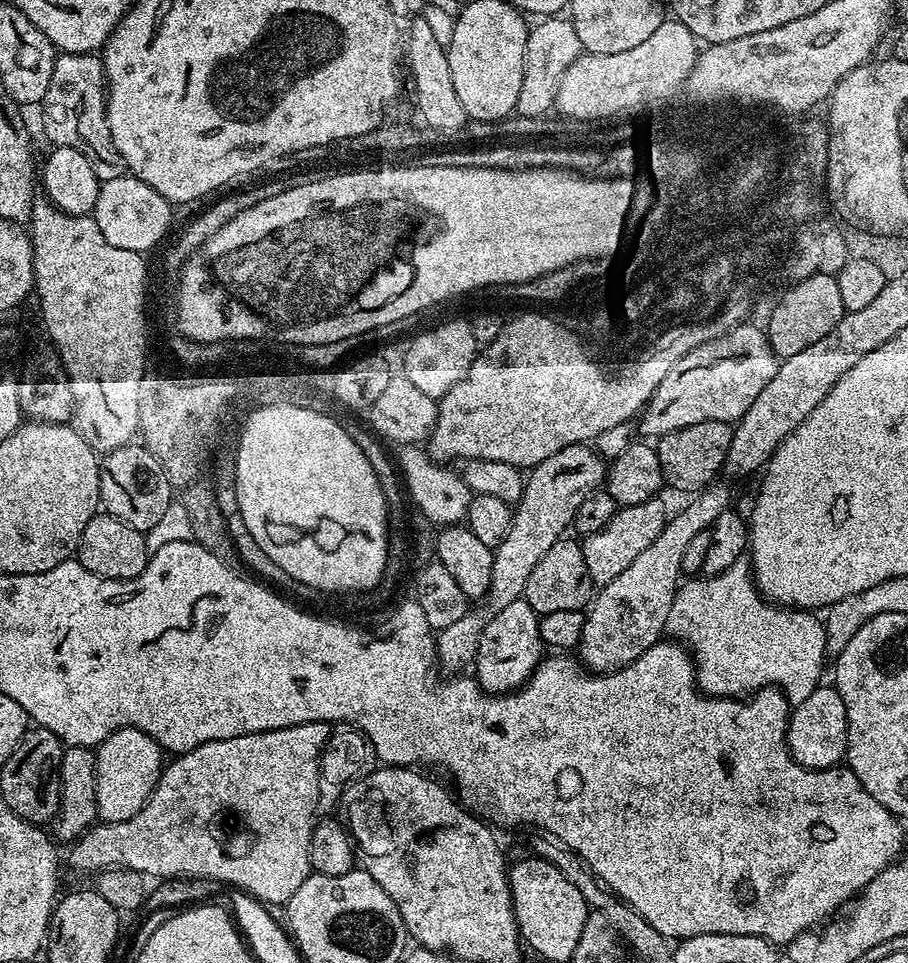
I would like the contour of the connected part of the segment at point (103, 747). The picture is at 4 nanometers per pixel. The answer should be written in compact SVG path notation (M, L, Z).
M123 728L110 734L95 749L96 754L96 814L105 824L126 822L142 810L150 798L162 771L162 749L137 728Z

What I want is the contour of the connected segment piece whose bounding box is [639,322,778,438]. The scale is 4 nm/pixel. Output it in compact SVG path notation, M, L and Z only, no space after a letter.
M741 322L729 332L723 332L717 340L690 350L690 354L658 382L658 390L654 390L639 417L641 430L652 436L648 438L659 438L698 422L732 424L744 417L754 398L762 394L766 382L774 378L778 367L778 357L768 345L765 329L748 323Z

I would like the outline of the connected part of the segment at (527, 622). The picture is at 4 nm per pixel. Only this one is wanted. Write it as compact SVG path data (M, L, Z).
M523 598L515 600L500 613L494 614L486 626L476 651L475 679L479 680L480 687L489 694L514 692L530 679L545 652L546 645L540 641L540 617Z

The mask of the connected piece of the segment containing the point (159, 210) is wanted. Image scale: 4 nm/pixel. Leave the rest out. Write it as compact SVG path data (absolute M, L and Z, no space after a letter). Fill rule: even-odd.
M125 174L118 178L103 181L98 194L94 219L98 222L98 230L110 242L110 246L118 246L118 250L134 250L141 254L148 251L163 238L172 224L173 205L158 190L146 186L137 176Z

